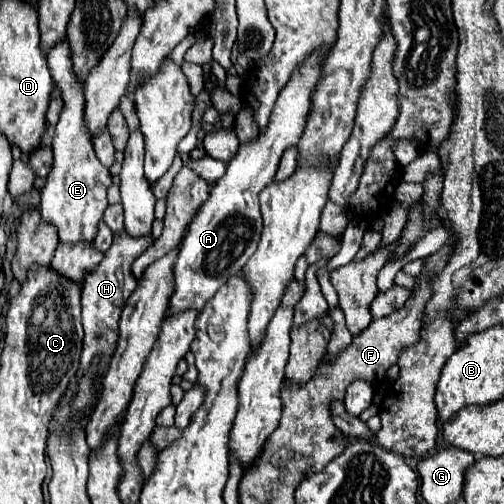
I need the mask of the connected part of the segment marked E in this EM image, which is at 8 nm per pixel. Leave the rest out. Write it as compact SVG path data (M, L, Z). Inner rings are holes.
M67 39L57 41L47 53L49 69L53 83L61 93L63 109L59 113L59 123L53 135L53 169L47 177L45 187L41 189L39 211L47 223L53 223L59 229L59 239L65 243L93 241L97 235L97 223L107 209L107 189L111 185L111 175L107 167L99 163L93 151L91 133L85 125L85 99L83 99L83 81L73 71L71 45Z

